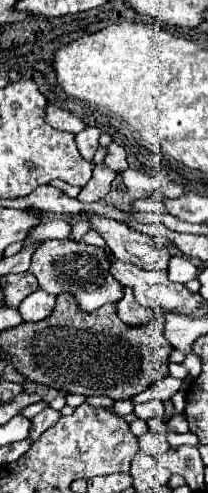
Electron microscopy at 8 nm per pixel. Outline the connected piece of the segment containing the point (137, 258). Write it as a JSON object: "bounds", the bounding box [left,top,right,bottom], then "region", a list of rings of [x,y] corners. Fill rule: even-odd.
{"bounds":[65,212,169,272],"region":[[[79,212],[79,214],[71,214],[65,218],[71,226],[85,220],[91,224],[93,230],[97,230],[111,254],[117,260],[123,262],[131,262],[143,270],[159,270],[159,272],[167,272],[167,264],[169,264],[169,250],[165,246],[161,246],[155,238],[151,238],[149,234],[137,232],[133,228],[129,228],[125,222],[117,222],[105,216],[97,216],[97,214],[87,214],[87,212]]]}

